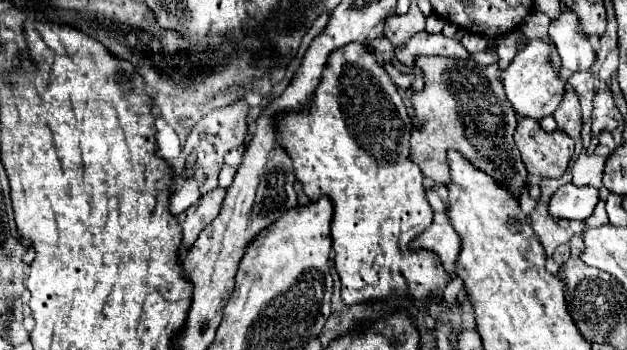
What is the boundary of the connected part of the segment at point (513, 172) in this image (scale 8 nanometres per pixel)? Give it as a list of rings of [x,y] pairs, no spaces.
[[[417,56],[415,66],[419,66],[423,70],[425,88],[423,88],[423,92],[413,94],[415,120],[413,120],[413,134],[411,134],[411,160],[421,168],[423,176],[431,178],[437,184],[447,186],[447,182],[449,182],[447,150],[457,150],[459,154],[463,154],[463,158],[471,160],[473,166],[477,166],[491,178],[499,180],[499,184],[505,190],[511,190],[511,194],[515,194],[515,198],[519,198],[521,192],[527,188],[529,174],[523,166],[519,148],[515,146],[515,140],[513,140],[517,116],[505,98],[497,64],[481,66],[475,60],[451,60],[451,58],[443,58],[443,56]]]

